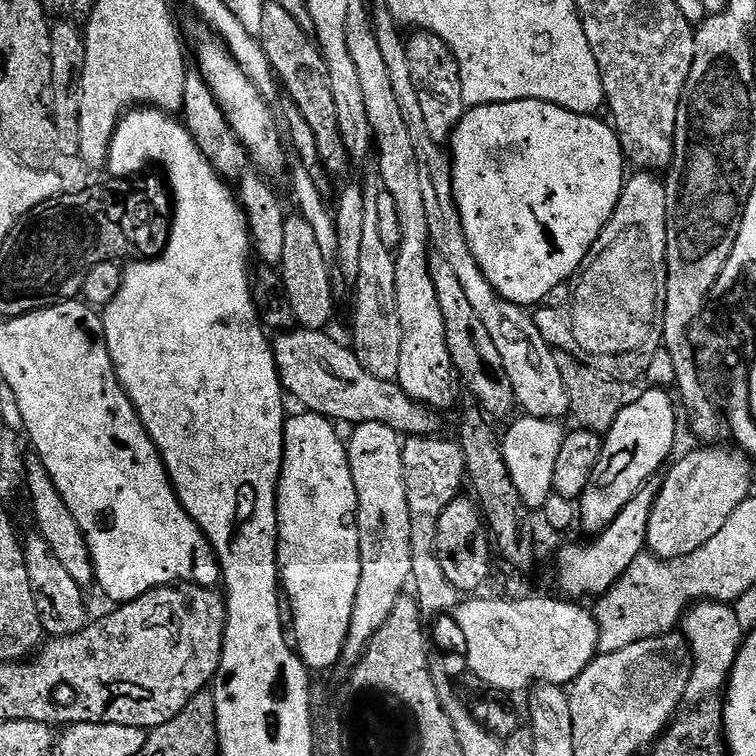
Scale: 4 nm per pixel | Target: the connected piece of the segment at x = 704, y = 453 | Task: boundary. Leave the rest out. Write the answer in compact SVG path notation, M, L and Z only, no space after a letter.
M700 446L697 452L682 457L676 465L673 463L667 469L668 477L665 478L664 485L659 485L656 500L652 503L647 546L651 555L660 560L677 560L686 554L694 554L694 550L710 542L710 538L714 538L714 534L726 526L726 518L730 518L730 514L734 514L734 510L738 510L738 506L742 506L742 502L748 499L753 491L753 461L736 446L720 447L724 446Z

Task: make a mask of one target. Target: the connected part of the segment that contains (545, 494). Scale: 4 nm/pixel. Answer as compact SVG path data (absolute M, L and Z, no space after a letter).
M527 414L521 417L521 420L513 419L507 425L508 433L502 436L506 468L510 470L510 478L514 478L514 486L522 502L526 502L526 506L533 510L543 510L554 494L554 462L558 462L558 454L562 451L566 428L563 428L560 420L534 418Z

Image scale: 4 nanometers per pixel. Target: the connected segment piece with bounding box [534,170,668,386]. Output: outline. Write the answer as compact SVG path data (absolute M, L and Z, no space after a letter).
M636 170L625 179L624 189L618 198L618 206L614 210L610 222L606 222L602 234L598 234L598 238L594 242L592 251L588 254L588 259L584 261L584 267L580 269L578 275L575 277L570 302L566 302L566 306L562 306L561 308L541 307L539 311L537 311L540 313L535 313L534 316L538 330L542 334L542 338L546 338L546 342L552 349L556 352L565 352L571 356L583 358L588 362L597 362L596 360L612 360L610 375L612 379L620 381L620 383L625 386L631 385L631 380L636 380L639 376L647 374L648 367L650 367L656 360L656 355L661 355L664 342L666 278L668 277L668 239L666 238L666 202L668 201L668 186L661 177L659 180L656 176L659 175L652 170Z

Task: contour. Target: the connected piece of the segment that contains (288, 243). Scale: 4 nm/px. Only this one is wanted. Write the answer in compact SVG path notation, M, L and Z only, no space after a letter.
M292 214L285 219L284 225L286 239L278 271L280 277L284 279L290 306L296 312L296 324L301 328L309 328L312 332L319 332L329 327L327 324L331 322L332 315L336 312L336 292L332 289L334 272L330 267L330 261L324 257L318 246L314 226L310 226L306 218Z

